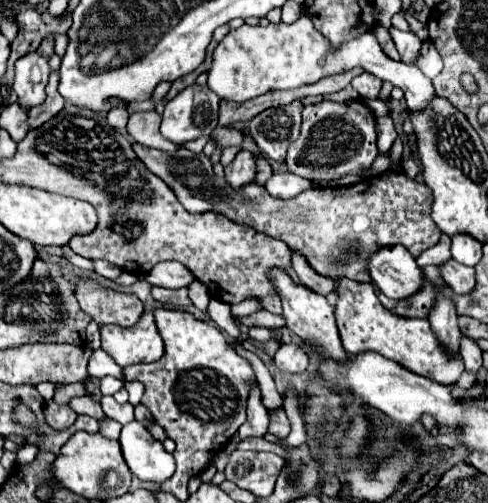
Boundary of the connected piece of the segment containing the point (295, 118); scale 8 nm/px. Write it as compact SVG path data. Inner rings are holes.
M293 101L285 107L265 109L249 121L249 133L265 157L279 163L285 161L285 151L289 143L299 137L301 109L303 103Z

